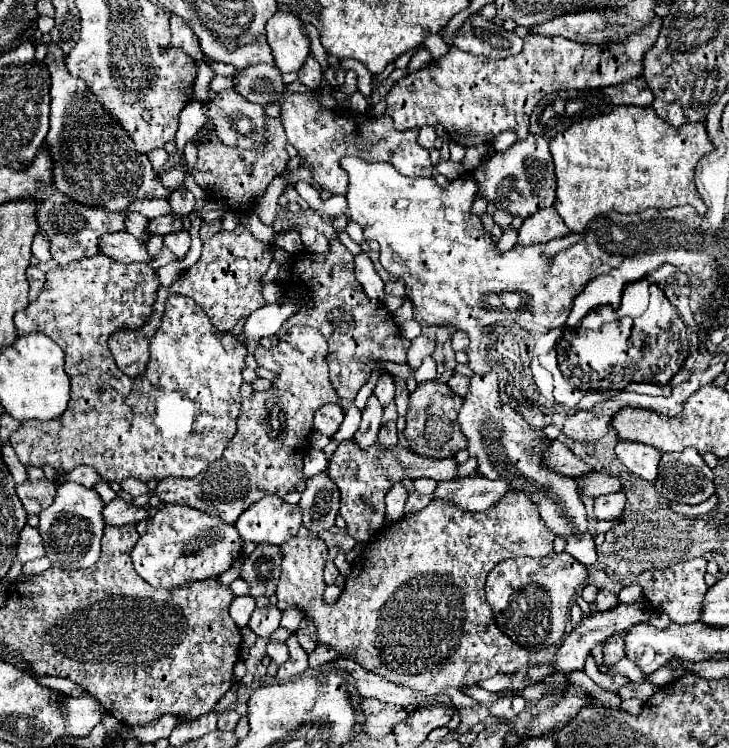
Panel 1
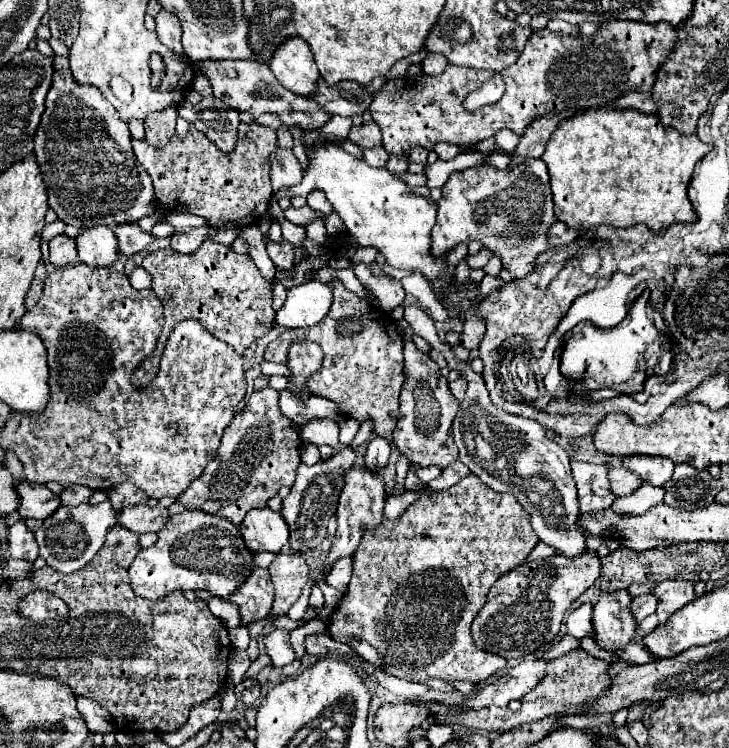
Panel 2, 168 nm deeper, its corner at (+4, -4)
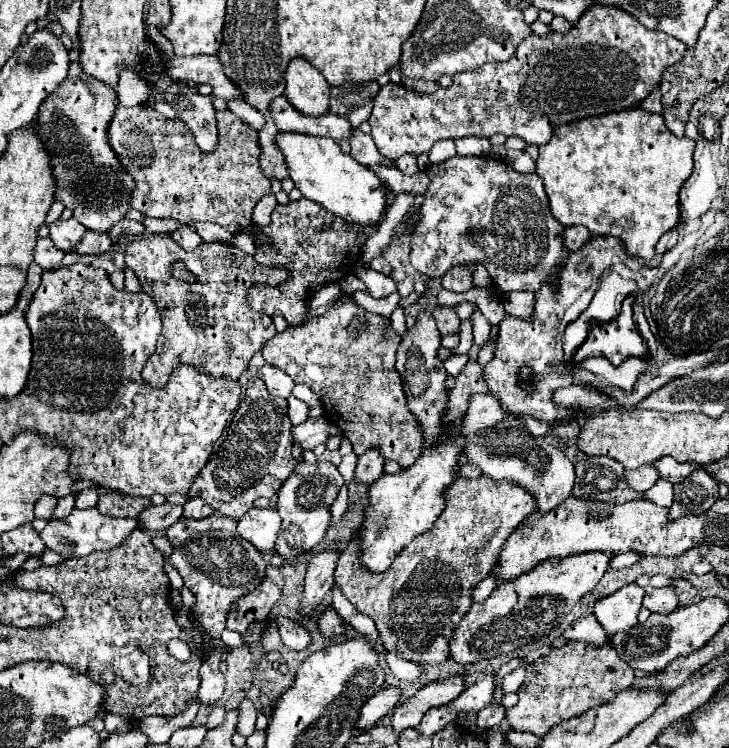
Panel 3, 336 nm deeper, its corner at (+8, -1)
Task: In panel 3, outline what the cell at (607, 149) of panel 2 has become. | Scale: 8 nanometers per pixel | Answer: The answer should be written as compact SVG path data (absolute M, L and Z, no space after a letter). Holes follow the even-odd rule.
M629 109L629 111L619 111L619 113L609 113L609 115L601 115L601 117L587 117L581 121L573 121L569 125L557 125L553 127L553 137L547 145L539 147L539 157L537 157L537 175L543 181L545 193L549 197L549 205L551 205L551 213L553 217L563 223L565 227L571 225L585 225L591 235L601 237L601 235L611 235L617 237L625 243L625 251L631 257L639 257L645 261L651 261L655 255L655 243L659 241L659 237L663 233L667 233L669 229L673 229L679 223L679 189L681 185L689 179L691 171L693 171L693 149L695 149L695 141L691 141L689 137L675 137L667 127L661 115L643 111L643 109Z

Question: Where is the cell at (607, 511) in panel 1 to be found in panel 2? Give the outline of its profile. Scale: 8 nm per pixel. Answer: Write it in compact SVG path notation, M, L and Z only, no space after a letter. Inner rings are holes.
M641 484L641 488L637 488L637 492L625 496L625 498L617 498L611 504L611 510L627 512L627 514L645 514L649 508L653 508L661 502L663 502L663 488Z

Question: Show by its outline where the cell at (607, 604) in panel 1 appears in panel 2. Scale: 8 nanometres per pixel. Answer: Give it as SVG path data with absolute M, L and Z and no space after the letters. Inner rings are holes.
M627 590L601 594L593 606L593 630L595 644L607 652L617 652L631 642L637 630L637 622L629 612L631 596Z

